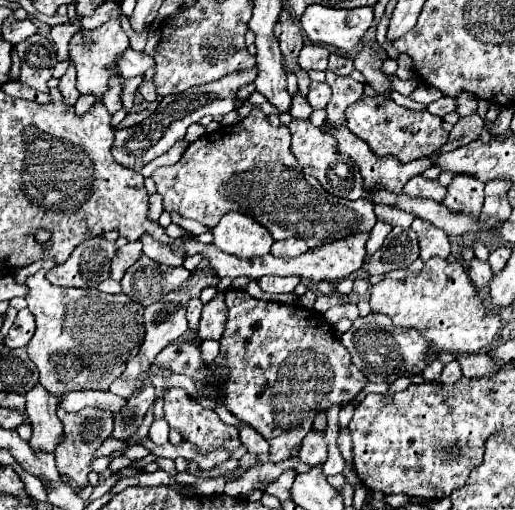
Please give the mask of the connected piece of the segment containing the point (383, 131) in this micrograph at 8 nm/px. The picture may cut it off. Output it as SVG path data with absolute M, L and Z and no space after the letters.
M362 97L358 103L352 103L346 109L346 123L354 135L358 135L364 143L368 143L374 155L378 157L392 155L400 163L410 163L414 159L432 155L448 139L448 133L442 129L440 117L428 111L412 111L400 107L388 97Z

